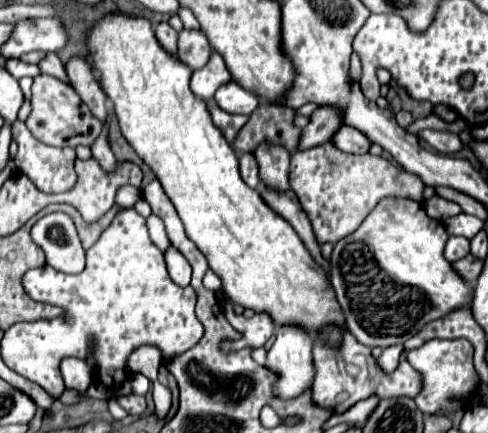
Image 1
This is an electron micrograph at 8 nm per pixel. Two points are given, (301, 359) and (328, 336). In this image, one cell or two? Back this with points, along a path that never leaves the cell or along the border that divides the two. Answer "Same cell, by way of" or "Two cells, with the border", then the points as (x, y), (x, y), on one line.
Two cells, with the border (312, 388), (315, 378), (315, 366), (312, 354), (313, 335)

